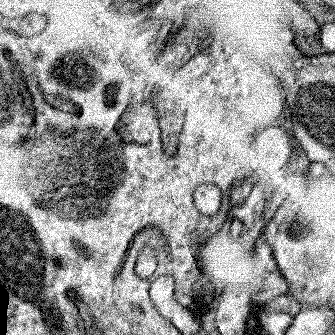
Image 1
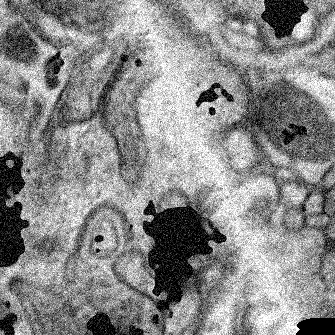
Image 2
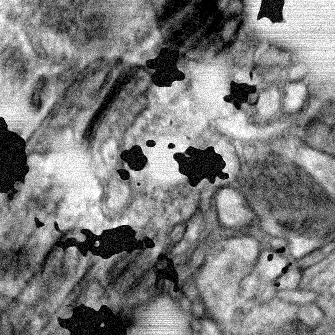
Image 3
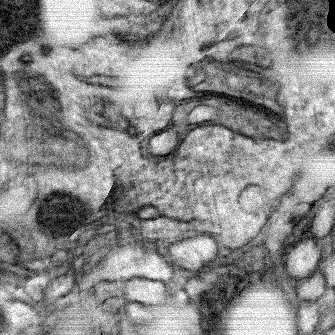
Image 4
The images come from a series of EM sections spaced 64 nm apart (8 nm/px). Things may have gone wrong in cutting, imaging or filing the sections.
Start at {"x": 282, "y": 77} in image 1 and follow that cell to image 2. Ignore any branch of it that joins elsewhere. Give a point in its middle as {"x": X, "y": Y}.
{"x": 255, "y": 78}

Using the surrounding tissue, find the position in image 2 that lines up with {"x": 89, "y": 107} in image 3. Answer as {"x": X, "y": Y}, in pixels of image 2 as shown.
{"x": 100, "y": 80}

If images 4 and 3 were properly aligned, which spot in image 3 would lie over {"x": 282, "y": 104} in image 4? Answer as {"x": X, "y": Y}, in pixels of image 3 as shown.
{"x": 119, "y": 61}

